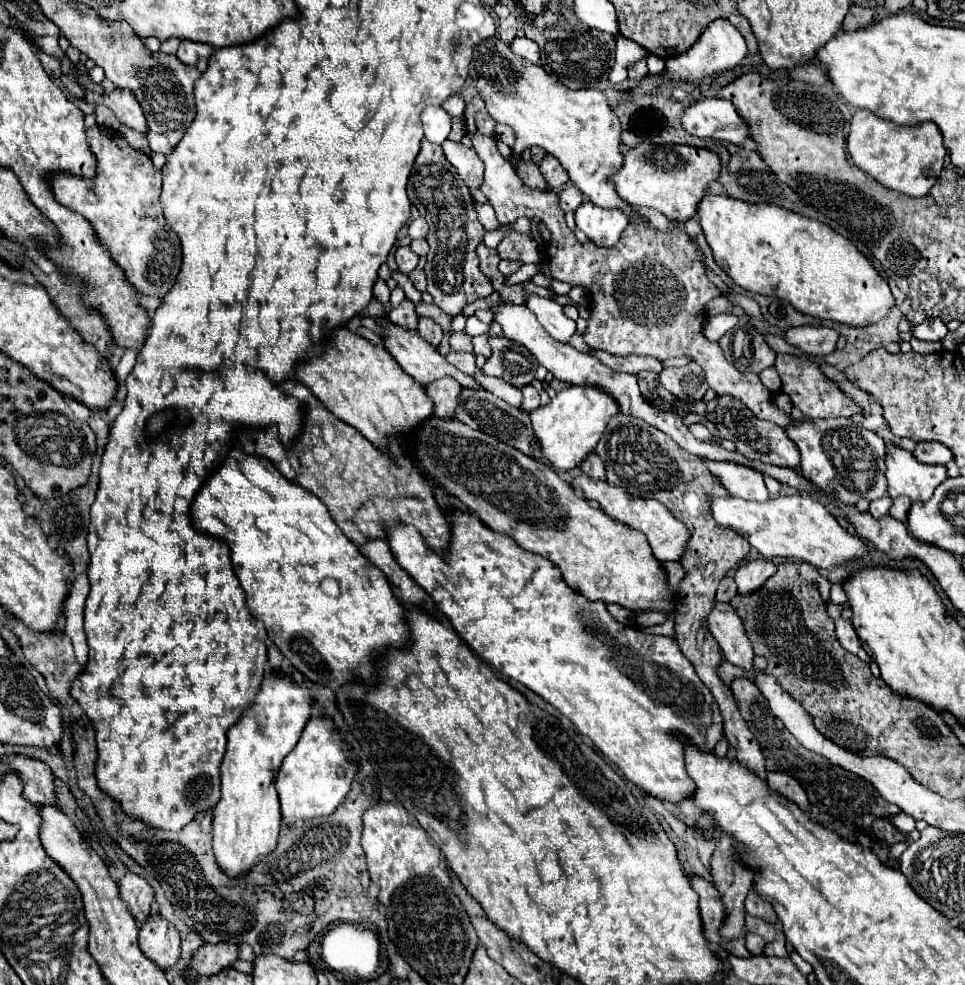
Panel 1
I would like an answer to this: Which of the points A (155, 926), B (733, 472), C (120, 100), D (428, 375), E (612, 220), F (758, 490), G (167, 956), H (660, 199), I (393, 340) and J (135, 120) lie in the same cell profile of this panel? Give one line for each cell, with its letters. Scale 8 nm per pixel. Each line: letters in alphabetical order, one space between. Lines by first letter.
A G
B F
C J
D I
E
H

